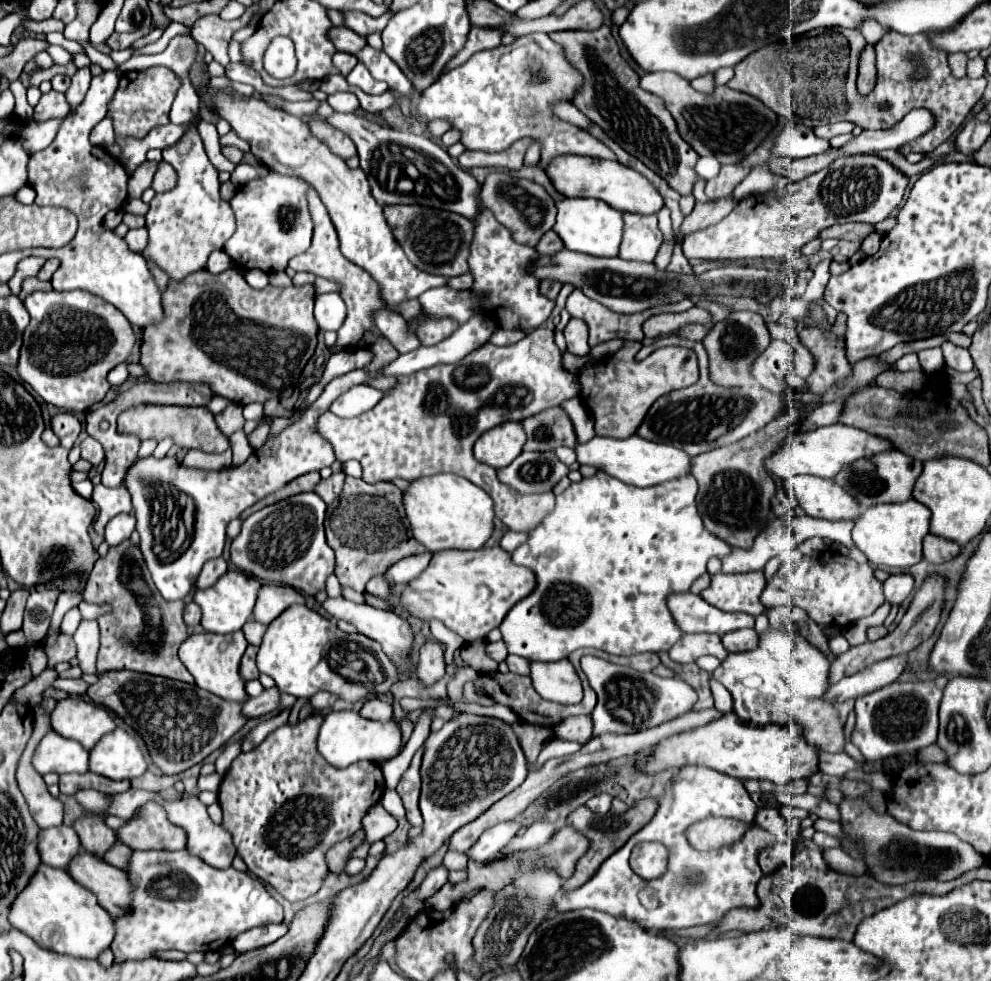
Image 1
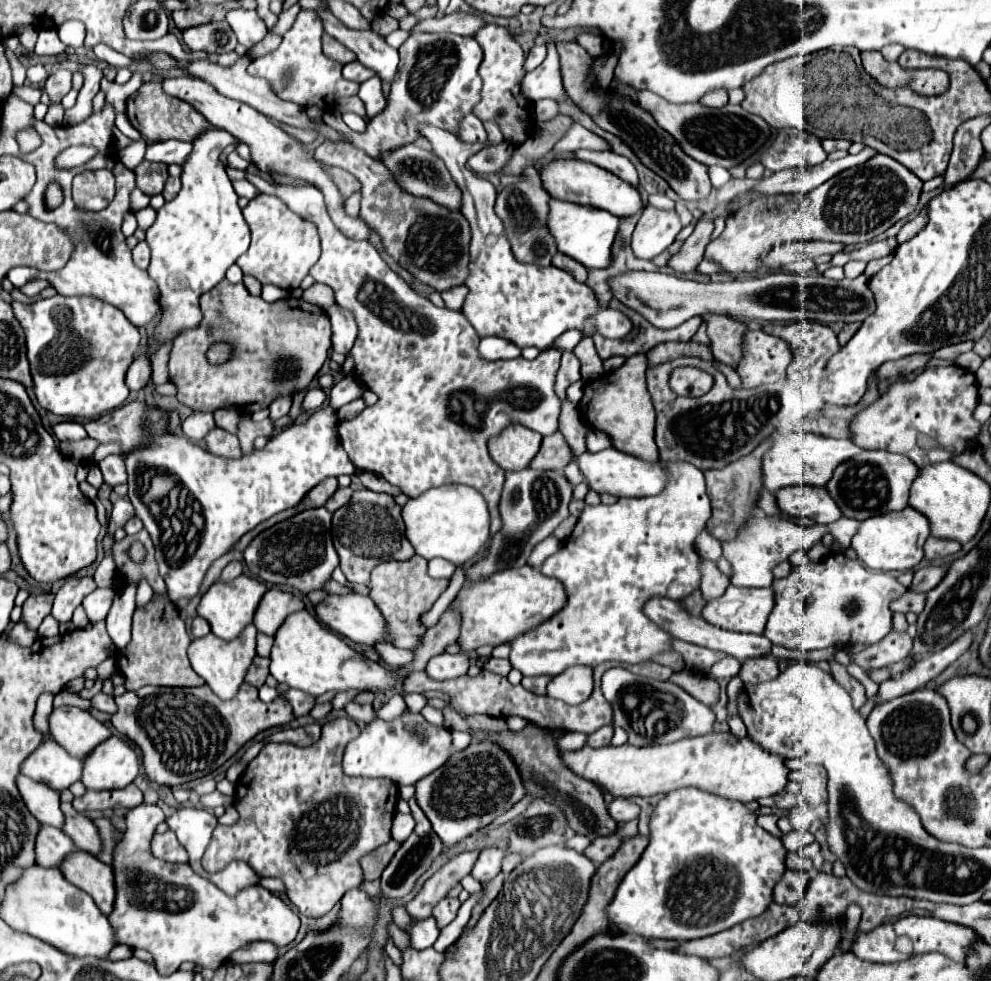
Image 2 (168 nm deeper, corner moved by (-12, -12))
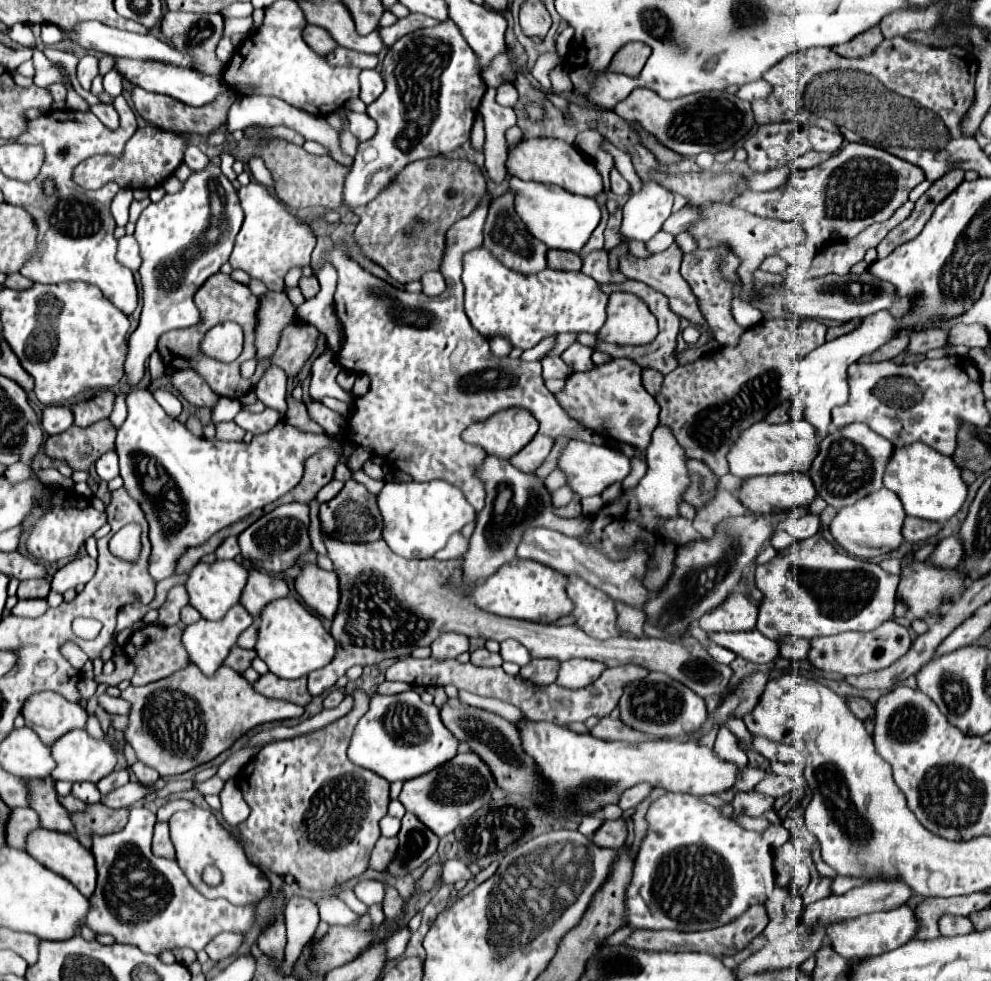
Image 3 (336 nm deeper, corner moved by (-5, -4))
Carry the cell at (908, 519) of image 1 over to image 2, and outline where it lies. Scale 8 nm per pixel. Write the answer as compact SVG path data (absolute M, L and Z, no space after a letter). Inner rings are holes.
M906 506L900 512L878 514L862 522L860 530L852 538L852 548L858 558L872 570L878 572L908 572L914 570L924 560L924 542L928 540L928 518L922 518L918 510Z

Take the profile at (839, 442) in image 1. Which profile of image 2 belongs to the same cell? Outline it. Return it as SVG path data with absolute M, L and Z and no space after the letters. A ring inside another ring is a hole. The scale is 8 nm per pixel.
M790 432L790 434L774 434L772 448L762 458L762 478L766 490L780 490L786 486L812 484L826 486L840 462L862 454L864 448L856 446L852 440L836 440L818 436L812 432Z

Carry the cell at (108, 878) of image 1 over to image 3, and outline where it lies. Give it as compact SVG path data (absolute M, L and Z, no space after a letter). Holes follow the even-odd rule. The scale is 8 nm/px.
M33 830L33 834L29 834L29 846L25 846L25 852L31 854L37 862L41 862L43 866L47 866L49 870L53 870L55 874L67 878L85 898L89 898L95 890L95 880L97 880L97 872L95 872L95 860L93 854L89 850L85 850L77 838L73 834L65 834L65 832L53 832L53 830Z

